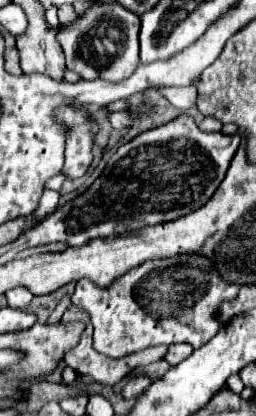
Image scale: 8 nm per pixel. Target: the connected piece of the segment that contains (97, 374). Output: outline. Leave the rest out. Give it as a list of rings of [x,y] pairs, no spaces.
[[[71,304],[64,312],[61,321],[64,323],[70,321],[81,321],[85,323],[86,329],[82,333],[82,339],[80,339],[78,347],[74,347],[74,349],[70,351],[70,355],[68,355],[68,357],[64,357],[64,363],[66,363],[68,367],[72,367],[78,375],[90,377],[92,381],[96,381],[96,383],[100,383],[100,385],[116,385],[116,383],[118,383],[122,377],[126,377],[134,367],[150,365],[150,363],[154,363],[154,361],[162,359],[162,357],[164,357],[164,353],[168,351],[168,347],[148,347],[148,349],[140,351],[140,355],[136,355],[136,353],[128,355],[128,359],[108,359],[108,357],[100,355],[100,353],[92,347],[93,326],[88,314],[85,313],[84,310]]]

